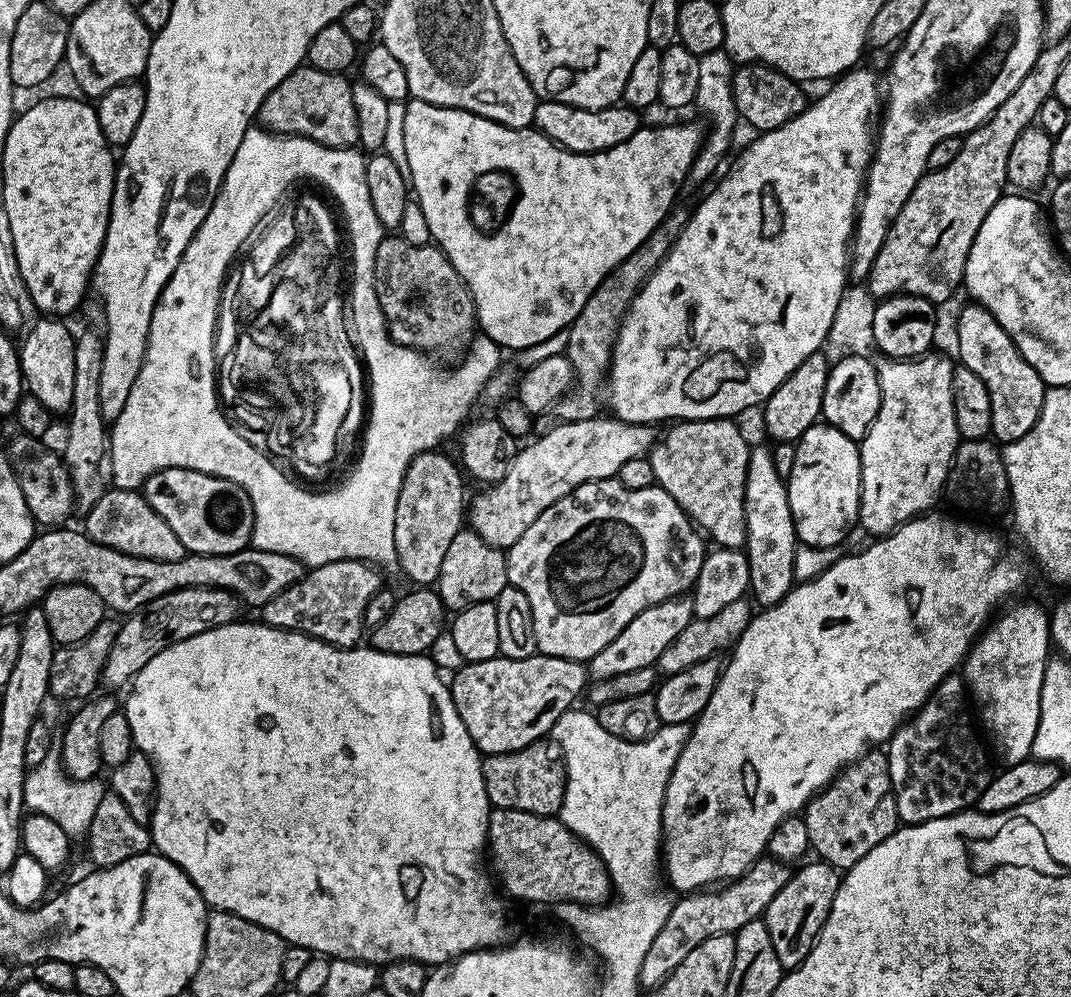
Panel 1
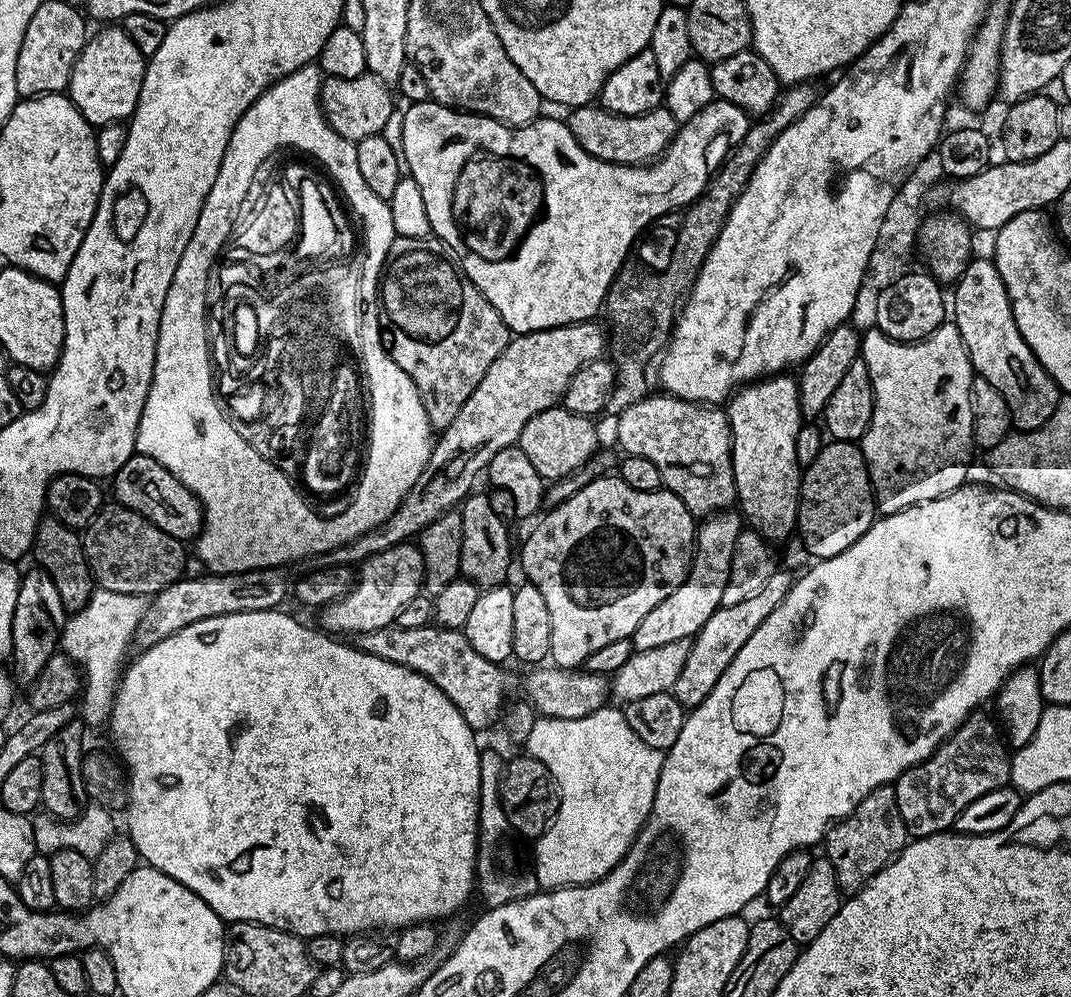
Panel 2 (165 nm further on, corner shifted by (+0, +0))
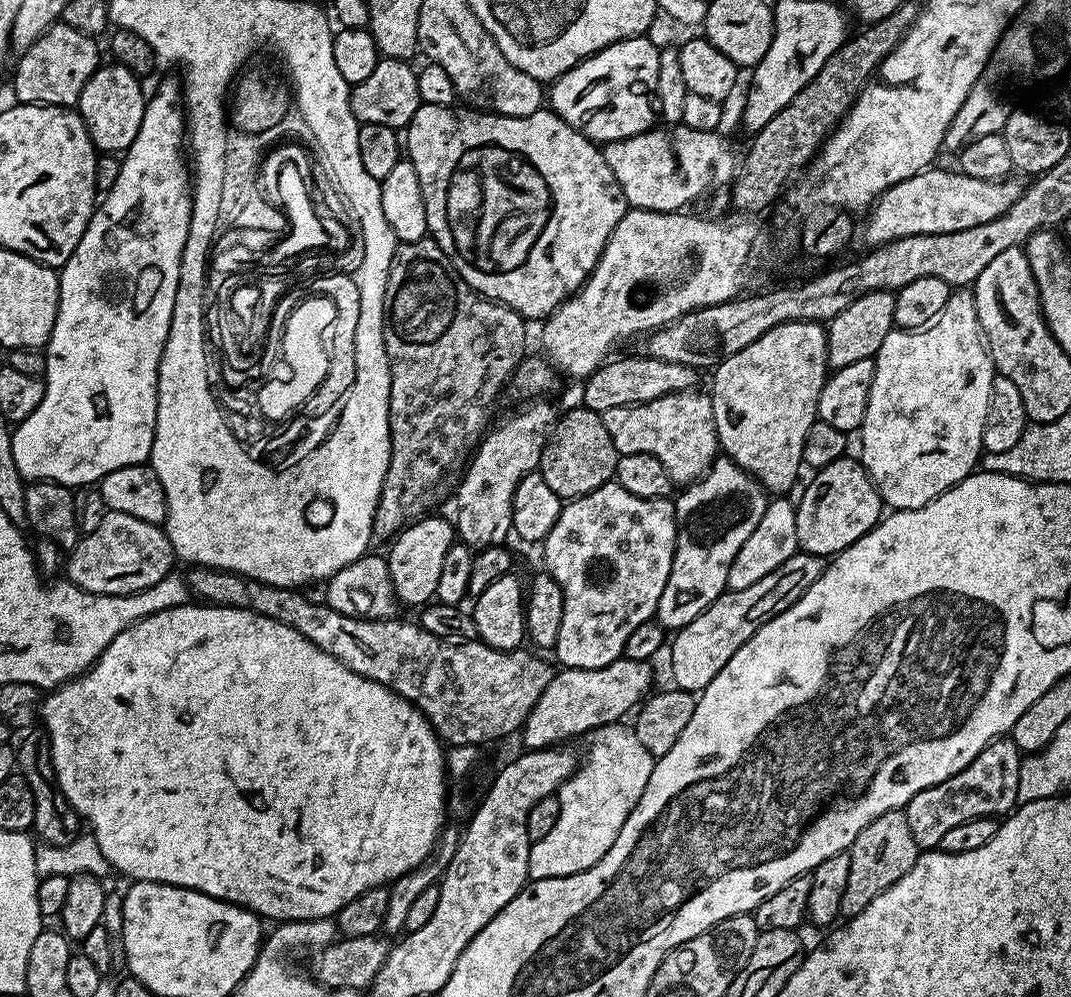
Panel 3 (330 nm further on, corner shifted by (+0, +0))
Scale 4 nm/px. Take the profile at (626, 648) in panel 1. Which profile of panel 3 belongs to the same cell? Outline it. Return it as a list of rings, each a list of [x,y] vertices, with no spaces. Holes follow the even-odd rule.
[[[717,458],[712,467],[690,485],[683,489],[680,497],[675,497],[676,505],[676,549],[674,562],[670,566],[670,578],[666,578],[666,590],[662,590],[662,598],[658,598],[656,623],[666,630],[679,630],[698,614],[702,614],[728,587],[730,562],[734,562],[734,554],[742,550],[742,542],[750,538],[754,526],[762,522],[762,514],[766,514],[769,493],[760,487],[760,483],[746,470],[742,470],[730,459]]]

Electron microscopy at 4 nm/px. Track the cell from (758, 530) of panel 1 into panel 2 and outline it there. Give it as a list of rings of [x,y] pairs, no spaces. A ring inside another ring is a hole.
[[[777,374],[741,387],[727,401],[726,411],[732,431],[732,465],[739,511],[751,531],[769,542],[784,542],[797,531],[796,519],[800,513],[802,469],[794,458],[794,438],[798,438],[802,423],[797,377],[792,374]]]

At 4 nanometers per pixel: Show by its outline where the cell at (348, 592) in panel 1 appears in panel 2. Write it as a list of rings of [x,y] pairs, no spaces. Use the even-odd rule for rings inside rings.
[[[405,542],[374,554],[359,565],[354,583],[343,596],[332,600],[319,609],[319,627],[328,634],[345,632],[348,638],[355,638],[370,630],[393,627],[398,610],[410,602],[410,598],[421,595],[424,586],[424,559],[415,543]]]

